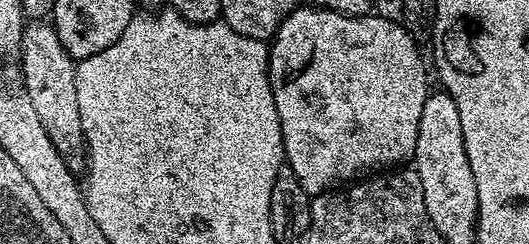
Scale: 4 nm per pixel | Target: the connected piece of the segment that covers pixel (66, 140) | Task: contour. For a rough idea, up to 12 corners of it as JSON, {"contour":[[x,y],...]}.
{"contour":[[53,23],[22,30],[24,90],[64,158],[84,148],[75,61]]}

